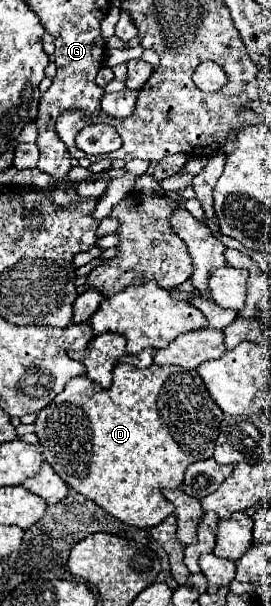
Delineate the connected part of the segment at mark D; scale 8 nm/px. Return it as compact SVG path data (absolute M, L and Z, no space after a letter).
M121 363L113 369L113 385L109 389L101 389L85 375L69 379L65 389L37 413L35 433L45 461L69 487L95 501L115 519L147 529L159 525L173 513L173 503L169 503L161 491L179 487L191 463L213 455L221 421L223 411L213 403L195 371L175 365L151 365L147 369L139 369L135 365Z

